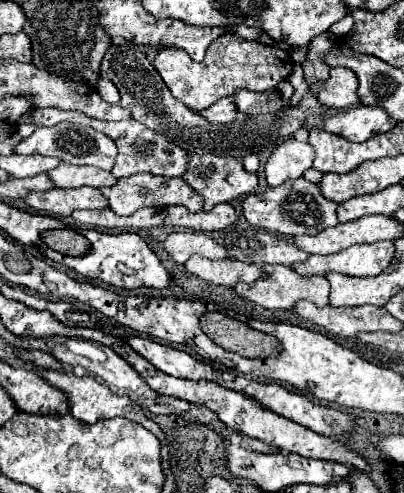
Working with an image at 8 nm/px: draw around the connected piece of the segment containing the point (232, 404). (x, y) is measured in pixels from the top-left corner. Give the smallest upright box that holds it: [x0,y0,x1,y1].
[112,337,370,471]

